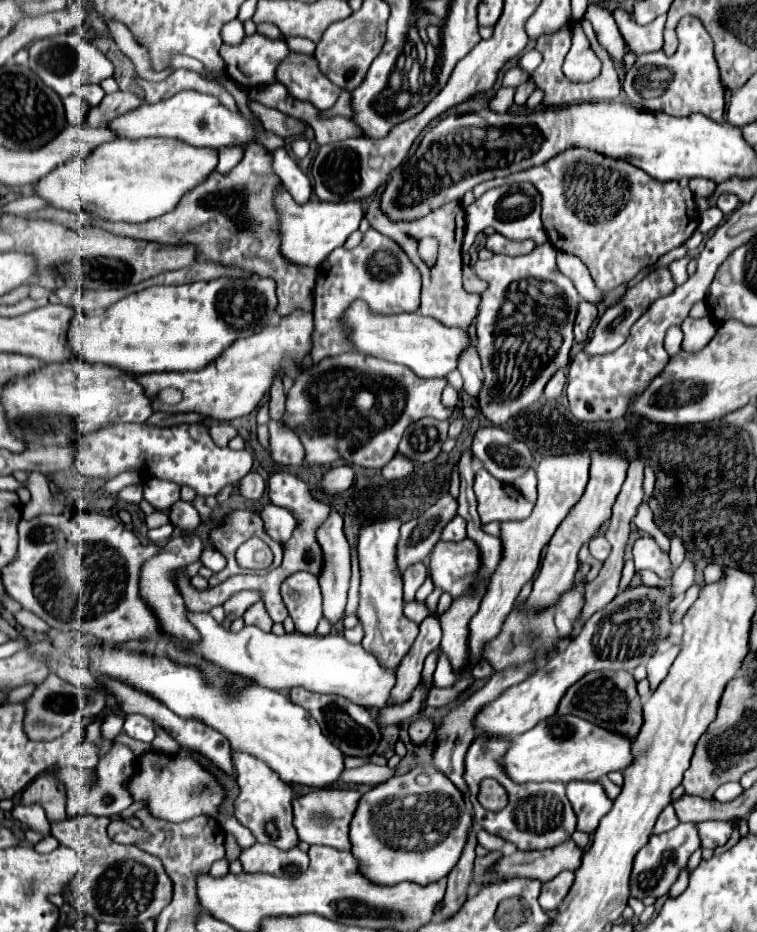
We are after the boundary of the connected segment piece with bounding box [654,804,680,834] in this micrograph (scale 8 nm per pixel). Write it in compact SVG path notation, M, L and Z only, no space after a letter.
M668 804L668 806L662 810L662 814L658 816L656 826L654 826L654 832L656 832L656 834L662 834L662 832L668 832L668 830L676 828L678 824L680 824L680 820L676 820L676 812L674 812L672 804Z

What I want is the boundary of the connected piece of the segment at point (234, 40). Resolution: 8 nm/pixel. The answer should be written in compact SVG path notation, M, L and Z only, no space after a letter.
M234 18L228 24L224 24L222 38L224 38L226 44L238 44L238 42L242 42L242 38L244 38L244 24L238 18Z

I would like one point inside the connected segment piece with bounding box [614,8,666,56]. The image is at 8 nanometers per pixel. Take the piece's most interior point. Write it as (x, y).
(642, 39)

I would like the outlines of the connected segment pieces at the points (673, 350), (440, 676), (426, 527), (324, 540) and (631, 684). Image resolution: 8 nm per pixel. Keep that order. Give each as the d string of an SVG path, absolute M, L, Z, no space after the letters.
M676 326L668 328L666 340L664 340L664 348L666 348L666 352L670 356L674 356L674 354L678 354L682 350L682 330L680 328L676 328Z
M440 650L440 660L438 660L438 670L434 672L434 686L438 688L452 688L458 682L458 678L454 676L448 658L444 656L444 652Z
M444 494L428 512L420 518L404 522L400 528L400 540L396 550L396 564L400 574L416 562L424 562L432 552L434 544L440 540L442 528L456 516L456 500Z
M332 510L330 518L318 530L318 542L324 550L324 570L320 588L324 598L324 618L334 626L344 618L348 582L350 582L350 546L342 532L342 518Z
M626 670L590 672L566 692L558 706L558 714L576 714L578 718L584 718L588 722L636 738L642 726L642 706L640 696L636 692L636 680Z

